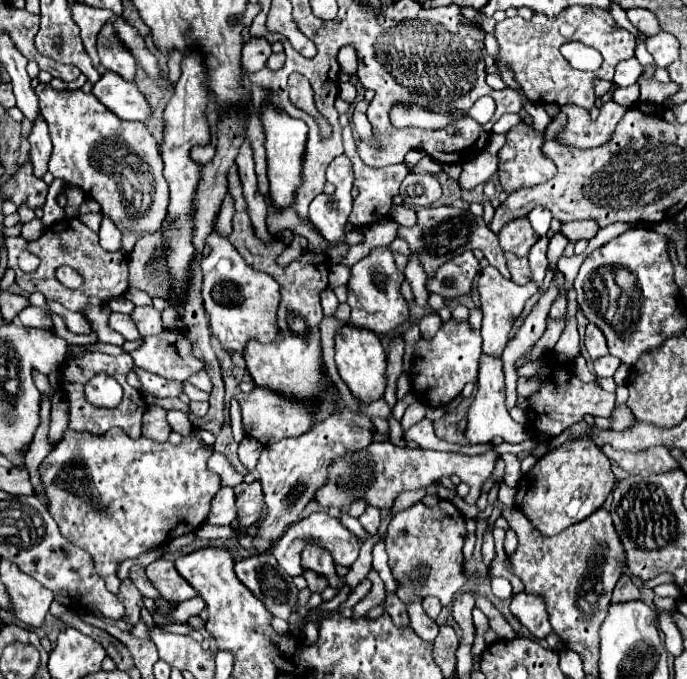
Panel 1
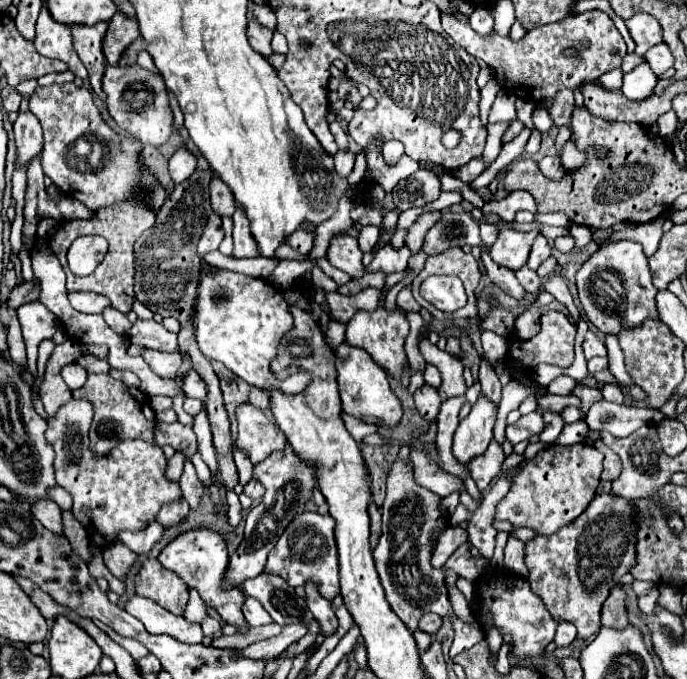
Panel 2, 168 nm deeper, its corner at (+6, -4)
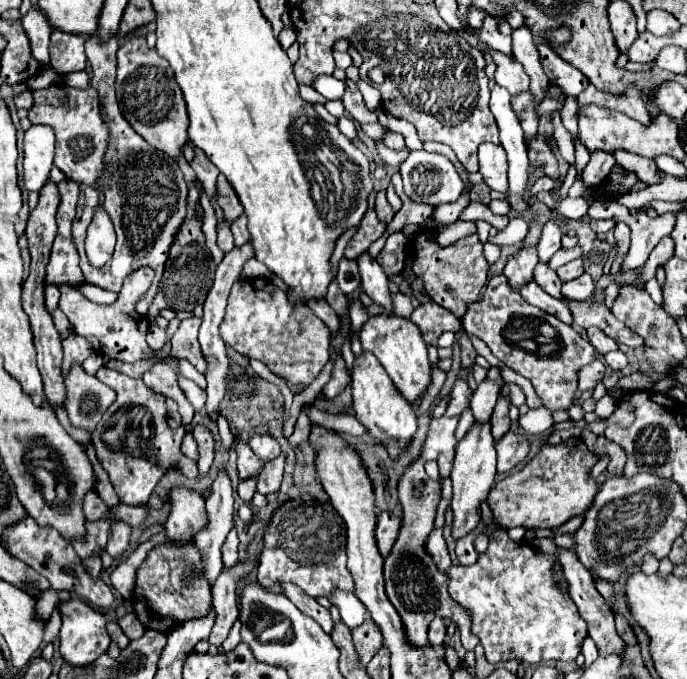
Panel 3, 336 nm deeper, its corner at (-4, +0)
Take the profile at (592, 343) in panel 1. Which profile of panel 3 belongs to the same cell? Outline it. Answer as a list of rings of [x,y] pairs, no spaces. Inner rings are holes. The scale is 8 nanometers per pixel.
[[[589,327],[587,329],[587,339],[589,339],[589,343],[599,351],[599,353],[609,353],[609,351],[615,351],[617,349],[617,343],[611,339],[611,337],[607,337],[601,329],[597,329],[597,327]]]

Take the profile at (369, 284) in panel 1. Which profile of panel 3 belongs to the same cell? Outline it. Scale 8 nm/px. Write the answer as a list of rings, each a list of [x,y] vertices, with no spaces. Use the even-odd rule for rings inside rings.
[[[377,315],[377,317],[369,317],[369,321],[361,329],[359,339],[361,339],[363,351],[371,351],[379,359],[379,363],[391,377],[393,385],[397,387],[397,391],[411,405],[417,405],[431,383],[431,363],[427,359],[427,345],[421,337],[419,327],[413,321],[403,317]]]

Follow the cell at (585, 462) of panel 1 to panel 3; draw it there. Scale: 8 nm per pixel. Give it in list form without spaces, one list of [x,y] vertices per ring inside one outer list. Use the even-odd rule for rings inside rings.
[[[579,437],[567,439],[557,445],[545,445],[519,473],[507,475],[493,485],[487,497],[493,519],[507,529],[553,529],[561,527],[575,515],[583,515],[597,495],[597,481],[589,475],[595,463],[597,457],[585,447]]]

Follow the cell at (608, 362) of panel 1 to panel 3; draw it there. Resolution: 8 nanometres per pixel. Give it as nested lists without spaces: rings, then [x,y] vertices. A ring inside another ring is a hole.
[[[611,351],[611,353],[607,353],[605,355],[605,363],[613,369],[613,371],[619,371],[619,369],[623,369],[625,365],[627,365],[627,357],[625,357],[625,353],[623,351]]]

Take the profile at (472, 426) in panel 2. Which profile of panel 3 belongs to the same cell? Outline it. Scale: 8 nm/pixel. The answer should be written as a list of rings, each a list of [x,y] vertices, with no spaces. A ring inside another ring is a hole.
[[[475,423],[473,429],[465,435],[465,439],[457,443],[457,455],[455,455],[453,471],[451,471],[451,481],[453,481],[453,497],[451,497],[453,527],[451,527],[451,535],[455,541],[477,529],[477,525],[481,521],[481,513],[479,513],[481,503],[487,499],[487,493],[489,493],[489,489],[495,481],[495,475],[497,475],[495,461],[497,461],[497,451],[495,451],[495,439],[491,437],[489,423],[485,423],[485,425]]]

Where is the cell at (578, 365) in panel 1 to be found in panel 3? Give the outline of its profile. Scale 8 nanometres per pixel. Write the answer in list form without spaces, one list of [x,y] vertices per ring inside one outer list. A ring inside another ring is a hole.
[[[493,275],[489,279],[483,299],[469,305],[461,323],[465,333],[479,337],[497,359],[527,377],[549,411],[569,409],[575,401],[579,371],[595,359],[595,349],[587,339],[555,315],[523,301],[519,293],[511,291],[505,275]]]

